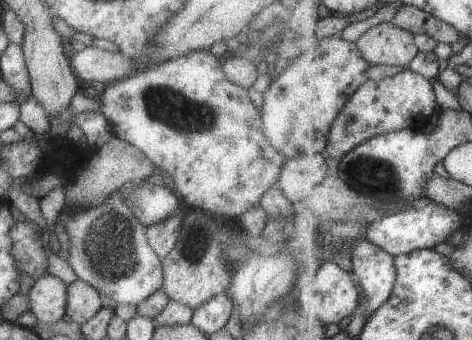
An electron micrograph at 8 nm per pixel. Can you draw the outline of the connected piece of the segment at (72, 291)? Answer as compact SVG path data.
M83 280L69 284L67 293L67 314L78 324L89 321L103 307L99 290Z

